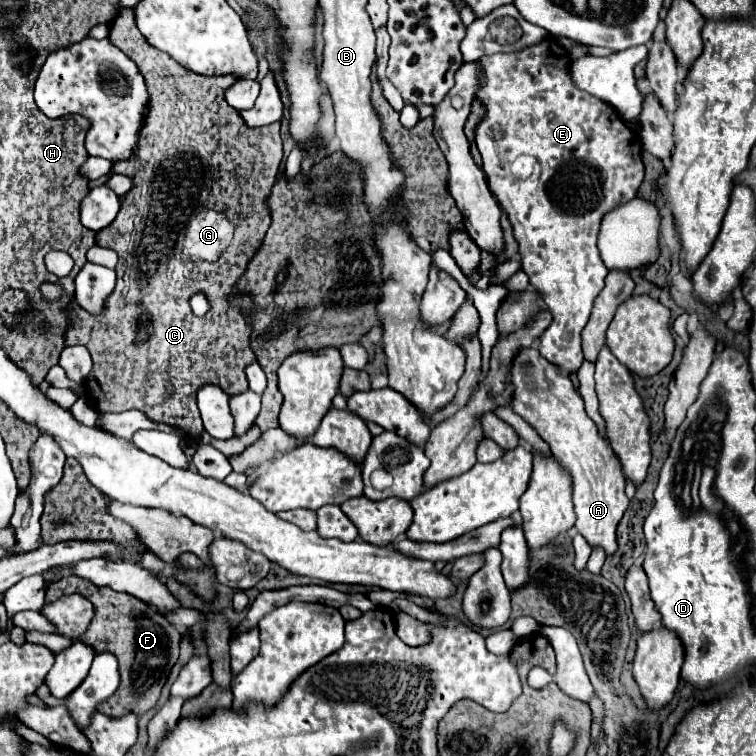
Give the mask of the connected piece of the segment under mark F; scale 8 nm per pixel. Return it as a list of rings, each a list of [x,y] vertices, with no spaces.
[[[75,575],[49,583],[45,589],[45,603],[51,603],[61,595],[69,593],[79,593],[95,605],[95,617],[87,629],[87,635],[83,635],[81,641],[93,645],[99,653],[113,651],[119,657],[121,667],[119,693],[115,693],[111,701],[105,701],[105,705],[99,705],[99,713],[109,717],[123,717],[127,713],[141,715],[147,709],[151,709],[157,703],[159,693],[167,681],[167,675],[179,657],[181,633],[177,631],[177,627],[171,625],[161,613],[157,613],[141,599],[131,597],[129,593],[117,593],[107,587],[97,587],[95,583],[83,581]]]

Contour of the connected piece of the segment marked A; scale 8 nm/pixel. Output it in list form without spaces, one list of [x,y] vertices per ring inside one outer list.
[[[521,349],[511,363],[513,397],[511,409],[521,415],[543,441],[549,443],[553,457],[571,475],[573,505],[577,513],[577,531],[591,547],[599,545],[607,555],[615,553],[615,529],[621,521],[629,499],[625,495],[625,477],[615,453],[597,433],[597,425],[589,419],[581,395],[575,391],[571,379],[553,363],[545,361],[537,349]]]

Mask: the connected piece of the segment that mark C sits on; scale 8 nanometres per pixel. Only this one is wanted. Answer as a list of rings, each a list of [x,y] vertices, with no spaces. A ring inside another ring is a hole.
[[[129,7],[119,11],[119,15],[111,21],[109,41],[113,41],[137,63],[145,77],[149,103],[145,123],[139,133],[137,151],[125,161],[111,163],[111,171],[127,175],[133,181],[133,189],[121,199],[121,209],[115,221],[97,233],[97,245],[109,247],[119,255],[115,269],[115,291],[107,299],[105,313],[97,317],[79,309],[75,301],[71,303],[71,313],[77,319],[67,331],[65,345],[85,345],[93,357],[93,369],[87,377],[91,387],[87,391],[87,399],[97,411],[119,413],[139,409],[153,421],[181,427],[185,431],[183,437],[189,443],[195,443],[203,429],[195,403],[199,385],[211,381],[223,385],[223,389],[227,389],[231,395],[243,393],[249,389],[245,367],[257,361],[251,349],[251,319],[255,313],[255,301],[247,293],[239,293],[235,283],[245,275],[247,263],[255,255],[255,249],[259,247],[259,241],[263,241],[263,233],[271,221],[265,199],[271,193],[271,185],[275,183],[283,157],[279,133],[281,123],[275,121],[263,127],[249,127],[241,113],[225,101],[225,91],[239,81],[239,77],[233,73],[207,77],[185,69],[173,57],[147,43],[135,25],[135,11]],[[201,209],[225,213],[235,225],[235,241],[215,263],[197,261],[193,265],[193,261],[185,259],[181,253],[183,229],[187,219]],[[197,291],[205,293],[211,303],[211,309],[203,317],[195,317],[189,307],[189,297]]]

